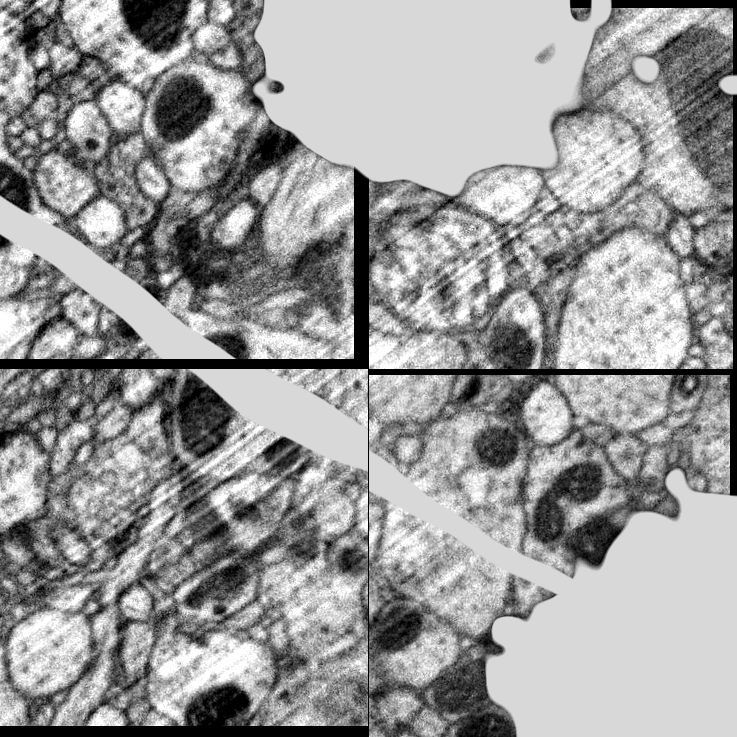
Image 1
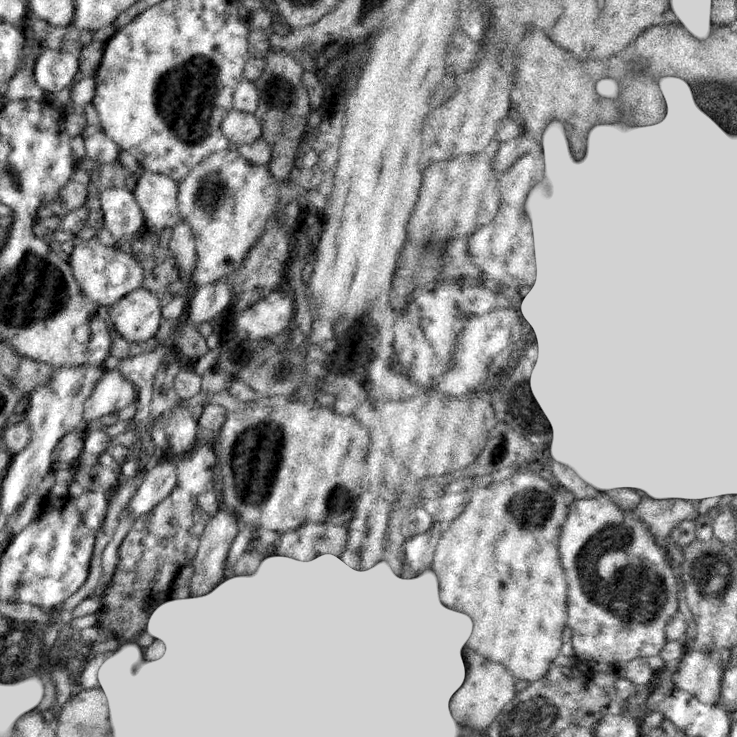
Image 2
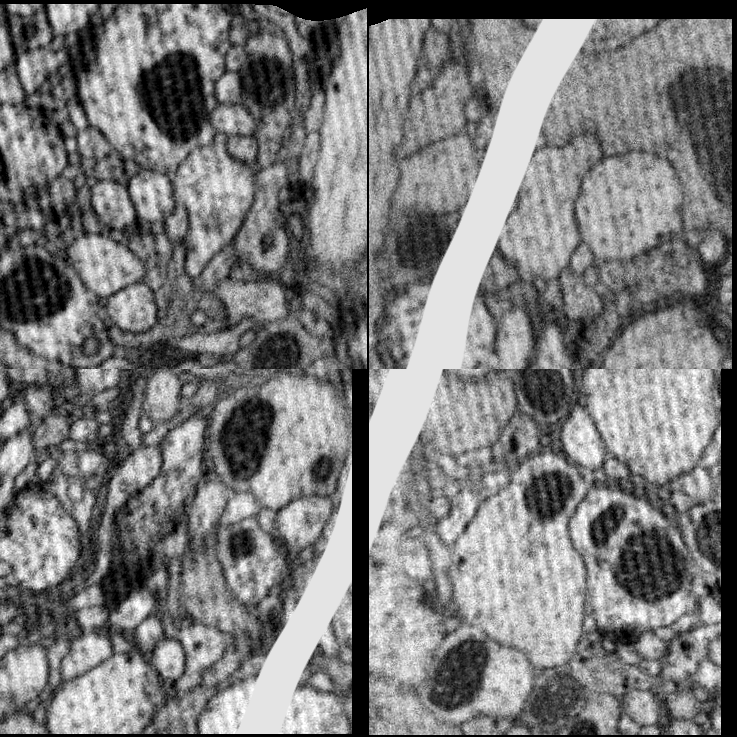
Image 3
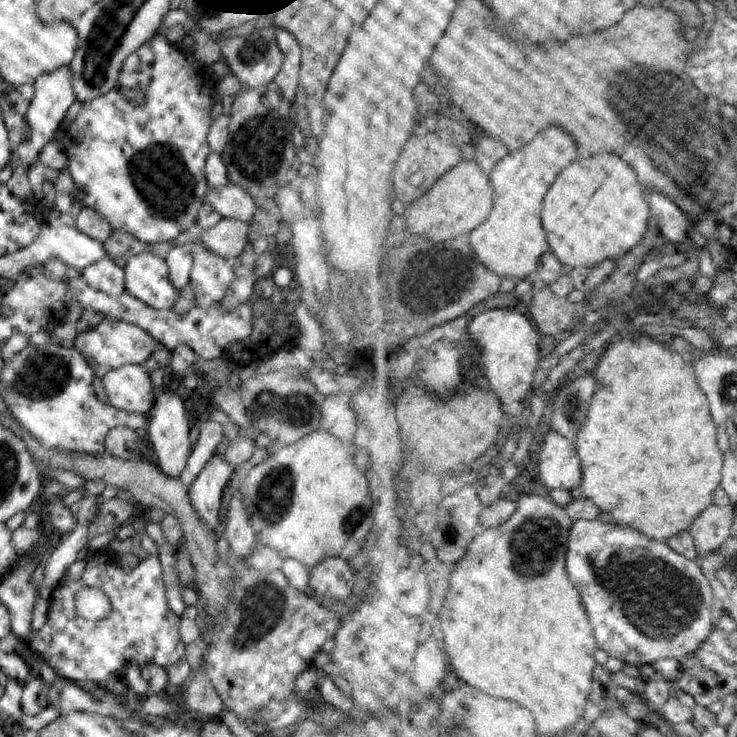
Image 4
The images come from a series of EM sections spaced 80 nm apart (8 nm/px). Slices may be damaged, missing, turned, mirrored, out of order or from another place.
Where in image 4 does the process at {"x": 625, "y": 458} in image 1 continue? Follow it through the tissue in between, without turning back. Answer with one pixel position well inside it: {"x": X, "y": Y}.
{"x": 713, "y": 527}

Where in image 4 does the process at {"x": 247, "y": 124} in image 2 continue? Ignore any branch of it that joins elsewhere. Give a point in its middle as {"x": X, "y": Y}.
{"x": 230, "y": 201}

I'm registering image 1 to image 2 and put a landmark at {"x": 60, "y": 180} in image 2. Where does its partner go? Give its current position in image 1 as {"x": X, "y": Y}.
{"x": 28, "y": 89}

